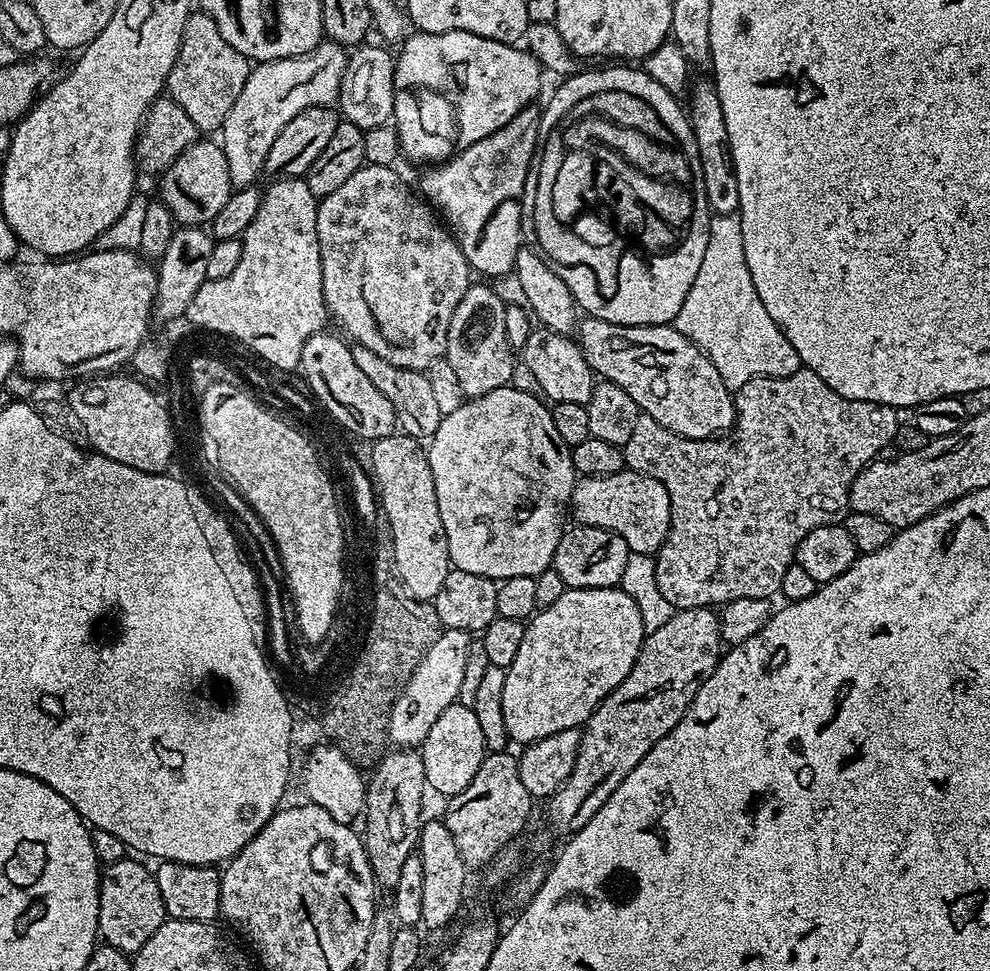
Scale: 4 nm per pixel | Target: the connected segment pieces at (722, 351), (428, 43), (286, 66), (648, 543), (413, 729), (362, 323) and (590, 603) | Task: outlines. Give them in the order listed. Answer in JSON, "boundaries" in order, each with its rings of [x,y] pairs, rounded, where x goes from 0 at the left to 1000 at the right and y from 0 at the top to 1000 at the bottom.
{"boundaries":[[[[737,218],[720,221],[713,263],[693,311],[689,311],[689,319],[685,319],[681,337],[721,373],[729,393],[740,402],[767,387],[797,387],[810,377],[806,360],[798,356],[798,348],[790,344],[782,327],[774,323],[774,315],[770,315],[770,307],[762,299],[762,286],[758,286],[758,274],[754,274],[754,257],[749,257],[749,229],[746,221]]],[[[420,31],[403,46],[403,49],[404,58],[402,54],[402,57],[399,59],[400,75],[398,76],[398,87],[407,105],[401,106],[400,108],[398,131],[404,146],[405,158],[407,158],[408,161],[412,160],[416,165],[432,165],[428,167],[447,167],[449,165],[456,165],[462,157],[471,154],[471,150],[475,150],[479,146],[487,146],[487,142],[499,138],[499,134],[507,134],[507,130],[511,130],[511,126],[515,126],[515,122],[519,122],[527,112],[534,110],[534,108],[538,106],[537,102],[545,95],[545,78],[547,79],[545,65],[537,59],[536,54],[520,45],[508,45],[502,41],[492,41],[483,35],[475,35],[467,31],[447,33],[446,35]]],[[[324,43],[317,53],[307,58],[268,62],[252,73],[248,89],[244,89],[244,97],[240,97],[236,109],[232,109],[232,117],[228,117],[228,126],[220,133],[220,144],[228,159],[228,171],[232,171],[232,183],[239,195],[249,195],[249,189],[257,188],[263,177],[268,176],[267,168],[273,159],[273,150],[277,150],[277,142],[285,138],[285,130],[289,130],[293,122],[301,122],[305,113],[330,111],[342,104],[345,76],[352,67],[352,59],[348,46]]],[[[637,484],[615,490],[586,490],[578,506],[576,527],[579,532],[583,531],[581,535],[587,540],[623,548],[632,558],[635,570],[663,570],[677,546],[677,509],[673,509],[673,501],[665,496],[665,492],[657,492],[653,488]]],[[[451,647],[445,650],[442,661],[438,661],[438,665],[434,665],[434,669],[426,678],[426,682],[422,682],[418,694],[398,723],[392,749],[392,761],[397,767],[408,772],[416,772],[427,766],[430,756],[434,756],[434,748],[442,744],[442,735],[446,735],[451,727],[464,722],[467,694],[471,691],[471,674],[477,660],[478,656],[467,649]]],[[[369,168],[337,200],[326,203],[319,212],[319,232],[321,233],[321,253],[323,254],[323,269],[325,270],[325,295],[327,296],[327,314],[331,317],[332,326],[340,330],[354,345],[360,349],[359,353],[370,360],[378,360],[382,369],[390,369],[403,379],[415,383],[432,381],[439,371],[447,372],[451,367],[451,352],[455,344],[455,327],[459,327],[459,319],[463,319],[463,311],[467,311],[467,303],[475,296],[475,277],[471,266],[465,256],[465,250],[460,242],[442,226],[441,219],[400,178],[399,172]]],[[[625,604],[620,606],[571,606],[564,620],[544,627],[536,639],[532,640],[527,657],[527,666],[515,682],[509,693],[507,706],[507,739],[511,744],[514,763],[532,768],[564,752],[586,750],[594,745],[600,731],[618,712],[636,694],[642,684],[646,666],[651,664],[651,646],[648,632],[640,624],[640,616],[629,610]]]]}

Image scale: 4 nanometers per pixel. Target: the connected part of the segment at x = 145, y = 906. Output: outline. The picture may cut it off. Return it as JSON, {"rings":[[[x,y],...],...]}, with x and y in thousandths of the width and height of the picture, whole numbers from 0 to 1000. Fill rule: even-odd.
{"rings":[[[126,884],[108,891],[101,899],[101,928],[99,929],[100,967],[110,976],[135,982],[152,970],[156,958],[168,946],[164,921],[160,921],[157,901],[140,885]]]}

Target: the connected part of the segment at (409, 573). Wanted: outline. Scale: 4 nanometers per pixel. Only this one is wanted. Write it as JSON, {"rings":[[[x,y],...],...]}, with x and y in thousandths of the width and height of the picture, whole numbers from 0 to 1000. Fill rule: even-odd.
{"rings":[[[397,447],[375,454],[374,461],[374,490],[382,507],[384,503],[384,519],[388,522],[392,544],[396,547],[394,572],[400,592],[419,618],[439,619],[442,608],[446,608],[455,578],[446,529],[442,529],[442,509],[438,509],[438,488],[434,488],[429,458],[416,449]]]}

